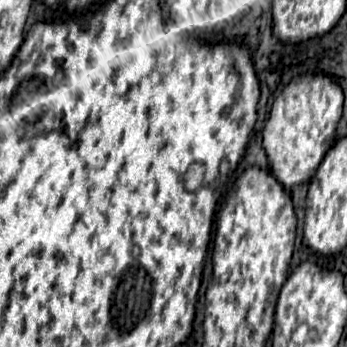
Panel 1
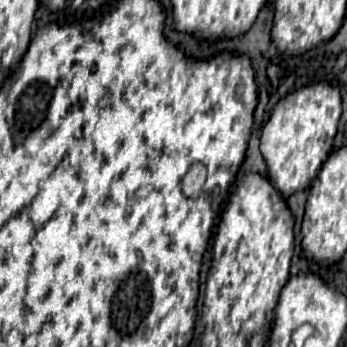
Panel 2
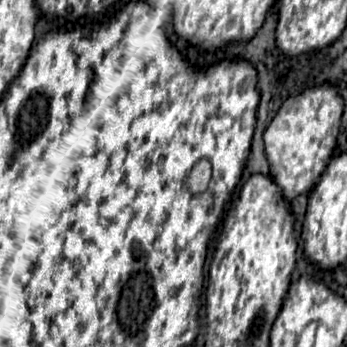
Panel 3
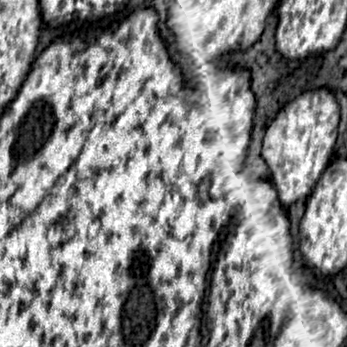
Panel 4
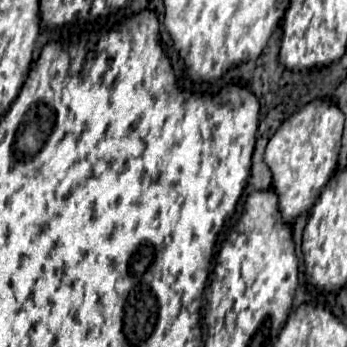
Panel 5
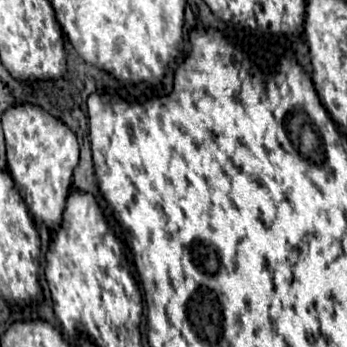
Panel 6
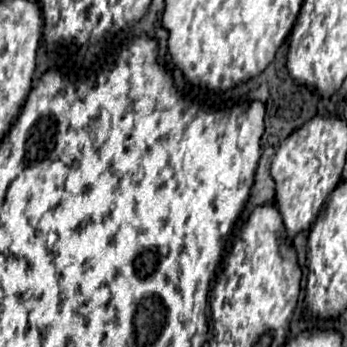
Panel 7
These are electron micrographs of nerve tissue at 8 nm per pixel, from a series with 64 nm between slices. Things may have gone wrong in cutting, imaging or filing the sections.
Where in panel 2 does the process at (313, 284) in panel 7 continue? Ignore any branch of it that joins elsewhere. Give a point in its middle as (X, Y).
(337, 202)

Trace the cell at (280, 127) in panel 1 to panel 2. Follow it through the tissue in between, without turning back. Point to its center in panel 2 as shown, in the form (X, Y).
(300, 136)

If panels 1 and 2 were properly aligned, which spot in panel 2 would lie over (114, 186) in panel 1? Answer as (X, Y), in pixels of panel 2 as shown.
(111, 187)

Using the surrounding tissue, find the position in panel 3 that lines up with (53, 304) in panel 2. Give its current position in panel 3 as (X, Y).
(55, 300)

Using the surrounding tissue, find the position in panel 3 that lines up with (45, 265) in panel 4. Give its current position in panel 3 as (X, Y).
(45, 256)

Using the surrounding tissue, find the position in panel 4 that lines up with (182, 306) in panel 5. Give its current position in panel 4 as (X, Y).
(184, 311)

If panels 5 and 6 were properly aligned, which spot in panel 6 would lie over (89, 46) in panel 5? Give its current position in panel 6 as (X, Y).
(258, 49)

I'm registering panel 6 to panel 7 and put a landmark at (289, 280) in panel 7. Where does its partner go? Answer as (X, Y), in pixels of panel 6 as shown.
(57, 280)

